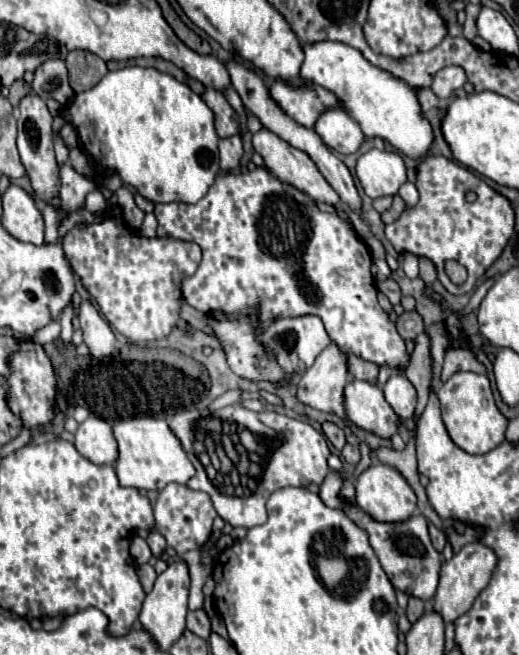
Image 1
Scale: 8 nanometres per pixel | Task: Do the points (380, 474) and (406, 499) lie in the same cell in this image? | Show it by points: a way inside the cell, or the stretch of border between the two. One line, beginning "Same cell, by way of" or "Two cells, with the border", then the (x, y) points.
Same cell, by way of (401, 493)

